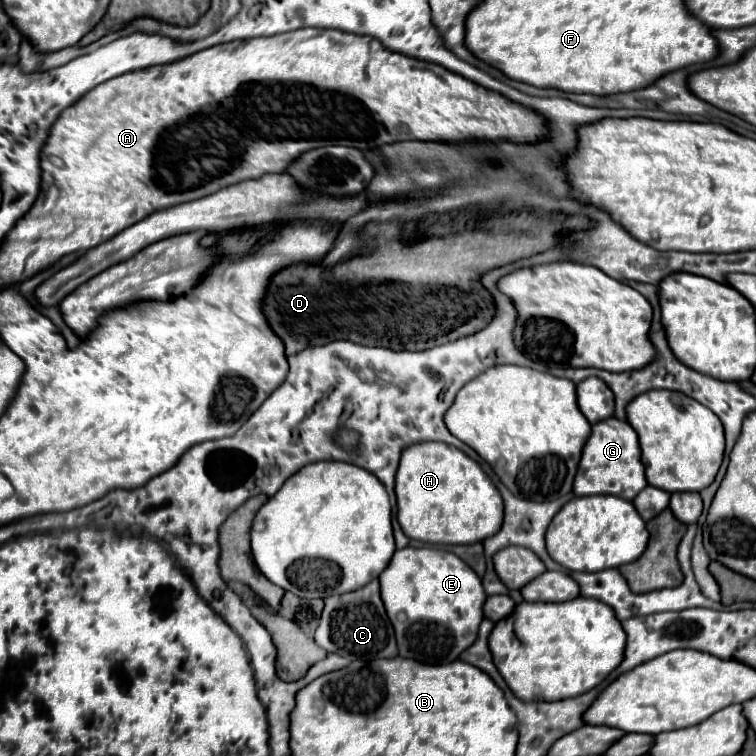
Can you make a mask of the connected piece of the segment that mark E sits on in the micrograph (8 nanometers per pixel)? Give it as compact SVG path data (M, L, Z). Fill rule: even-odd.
M405 547L401 551L395 551L389 567L383 571L383 575L379 575L379 581L381 581L381 599L385 603L389 621L395 631L399 657L417 659L419 663L427 665L445 665L457 661L459 655L475 643L479 623L483 621L483 603L487 595L475 571L467 563L463 563L457 555L429 547L421 549Z

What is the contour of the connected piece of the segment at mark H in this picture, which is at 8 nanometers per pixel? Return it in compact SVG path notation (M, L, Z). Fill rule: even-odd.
M437 441L417 443L403 451L397 469L397 519L405 535L435 545L473 545L489 539L503 523L503 499L479 467L463 451Z

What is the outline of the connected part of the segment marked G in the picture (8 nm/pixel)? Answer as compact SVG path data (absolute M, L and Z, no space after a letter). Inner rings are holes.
M609 417L593 425L591 437L585 443L583 457L579 463L579 471L575 475L573 493L583 495L617 495L627 501L633 501L639 491L647 487L645 467L641 461L641 447L637 441L635 429L627 421L619 421Z

